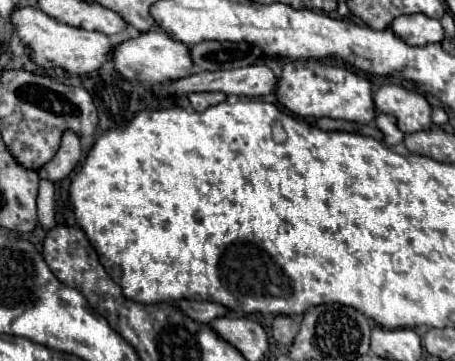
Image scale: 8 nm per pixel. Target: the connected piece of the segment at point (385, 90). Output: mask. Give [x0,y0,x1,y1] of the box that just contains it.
[374,86,432,134]

